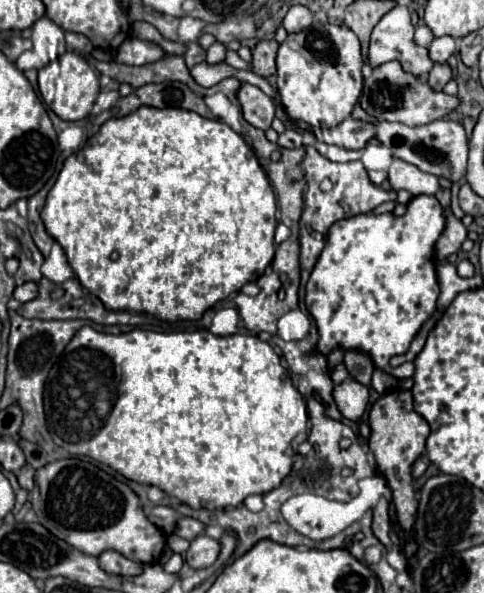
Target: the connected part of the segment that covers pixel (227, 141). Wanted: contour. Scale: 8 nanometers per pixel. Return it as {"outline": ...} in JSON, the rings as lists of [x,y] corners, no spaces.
{"outline":[[[140,107],[134,113],[106,121],[100,131],[88,139],[84,149],[76,155],[70,155],[64,161],[64,167],[46,197],[46,205],[40,213],[46,231],[64,247],[70,267],[74,269],[82,287],[86,287],[92,295],[96,295],[108,309],[114,311],[136,311],[150,313],[164,321],[186,321],[200,319],[204,311],[208,311],[216,301],[226,299],[232,293],[238,293],[242,285],[256,281],[268,263],[274,259],[274,229],[276,221],[276,197],[268,175],[258,163],[254,151],[246,145],[244,137],[232,131],[226,123],[218,119],[204,119],[194,111],[180,111],[178,107]]]}

